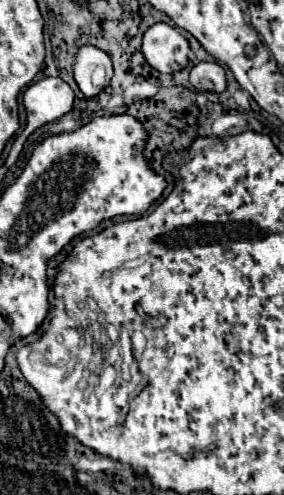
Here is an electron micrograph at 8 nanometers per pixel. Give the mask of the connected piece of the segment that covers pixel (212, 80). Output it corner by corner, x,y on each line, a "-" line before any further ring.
201,61
191,69
191,85
197,91
221,93
227,87
225,69
215,61

